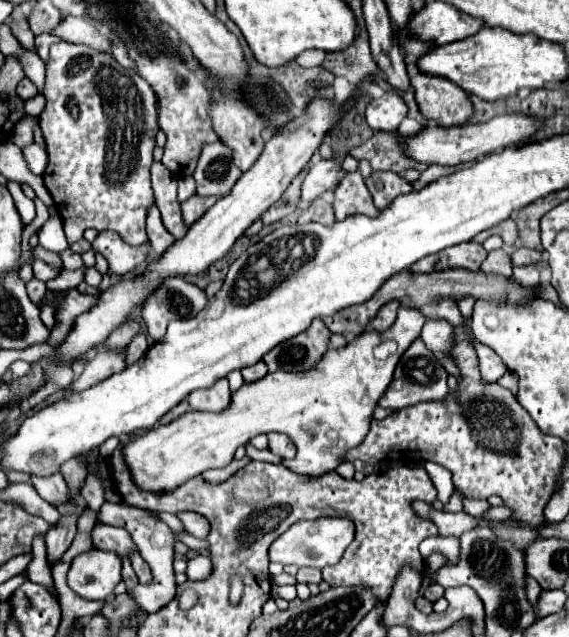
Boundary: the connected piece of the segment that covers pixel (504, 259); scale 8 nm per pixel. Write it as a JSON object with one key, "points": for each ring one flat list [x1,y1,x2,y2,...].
{"points":[[504,249,490,251,484,263,480,265,480,271,486,275,500,275,500,277,512,277,512,261,510,255]]}

